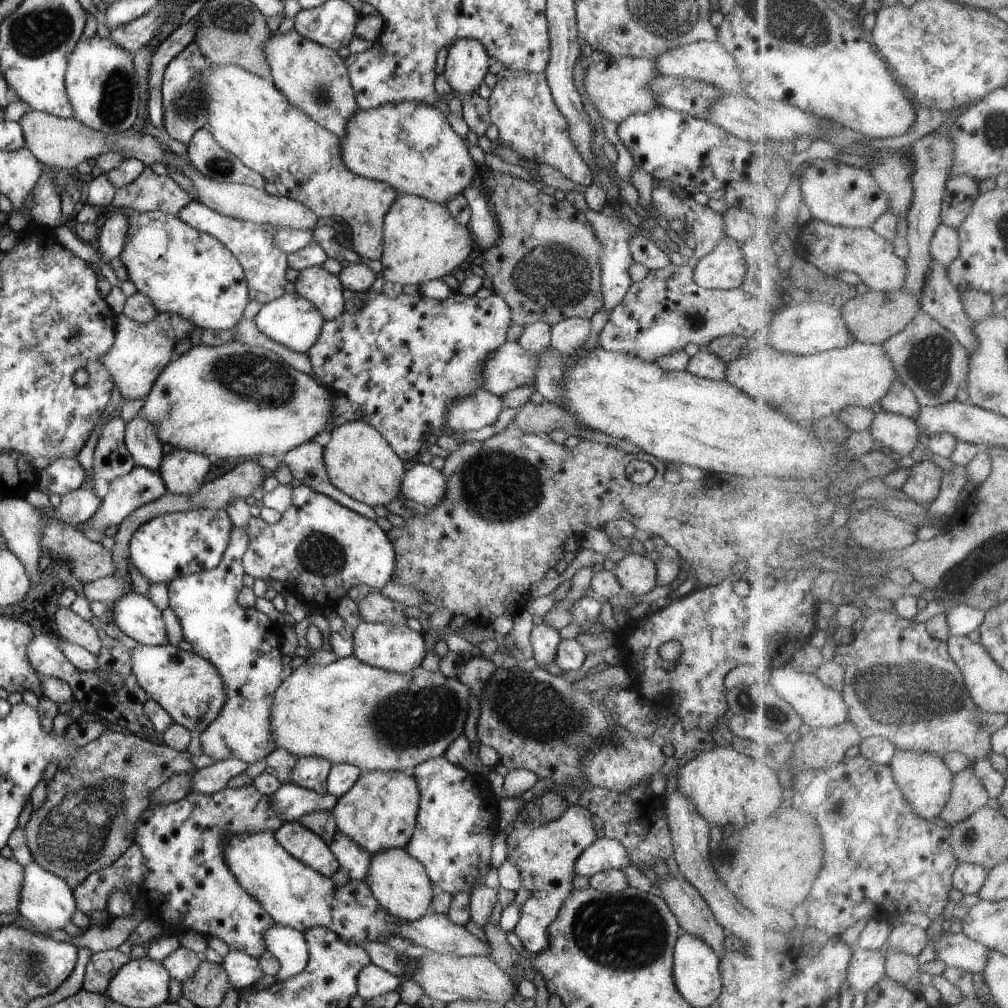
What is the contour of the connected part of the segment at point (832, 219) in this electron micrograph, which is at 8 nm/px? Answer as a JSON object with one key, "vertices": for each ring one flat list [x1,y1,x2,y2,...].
{"vertices":[[805,159,798,160,800,168,791,168,783,177,789,178,800,184,805,194,814,219,829,222,833,225,842,225,848,228,872,227,873,224,891,209,891,200,888,193,880,186,878,179,865,168,856,168,846,164,838,164,833,159]]}

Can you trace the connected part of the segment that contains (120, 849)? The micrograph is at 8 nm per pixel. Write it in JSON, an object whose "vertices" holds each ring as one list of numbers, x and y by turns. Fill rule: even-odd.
{"vertices":[[114,727,76,749,73,761,65,769,51,773,46,782,46,799,39,808,33,810,31,819,24,827,33,860,44,870,65,880,73,890,89,874,112,866,133,844,136,823,142,811,151,804,153,792,172,775,198,770,187,757,188,752,150,742,132,733,122,733]]}

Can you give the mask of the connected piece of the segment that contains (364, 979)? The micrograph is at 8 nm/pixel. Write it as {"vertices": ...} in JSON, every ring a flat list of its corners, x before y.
{"vertices":[[370,963,358,973,357,993,366,1003,381,994,396,991,402,982,404,982,402,976,394,976,383,968]]}

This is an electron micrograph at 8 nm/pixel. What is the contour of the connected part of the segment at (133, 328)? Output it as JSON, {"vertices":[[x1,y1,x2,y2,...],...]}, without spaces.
{"vertices":[[166,311,158,312,154,320,147,323,138,322,124,314,117,315,115,319,115,339,110,350,101,356,102,364,109,370,123,398,146,397,157,376,174,358,176,344,184,338,190,339,190,334,198,327,189,318]]}

